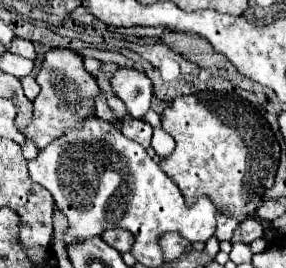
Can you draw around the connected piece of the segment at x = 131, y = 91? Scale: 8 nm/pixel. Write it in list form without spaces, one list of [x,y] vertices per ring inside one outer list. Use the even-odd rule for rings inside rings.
[[[118,68],[118,72],[112,76],[112,88],[116,96],[126,104],[132,118],[142,120],[142,116],[150,110],[152,82],[144,70]]]

